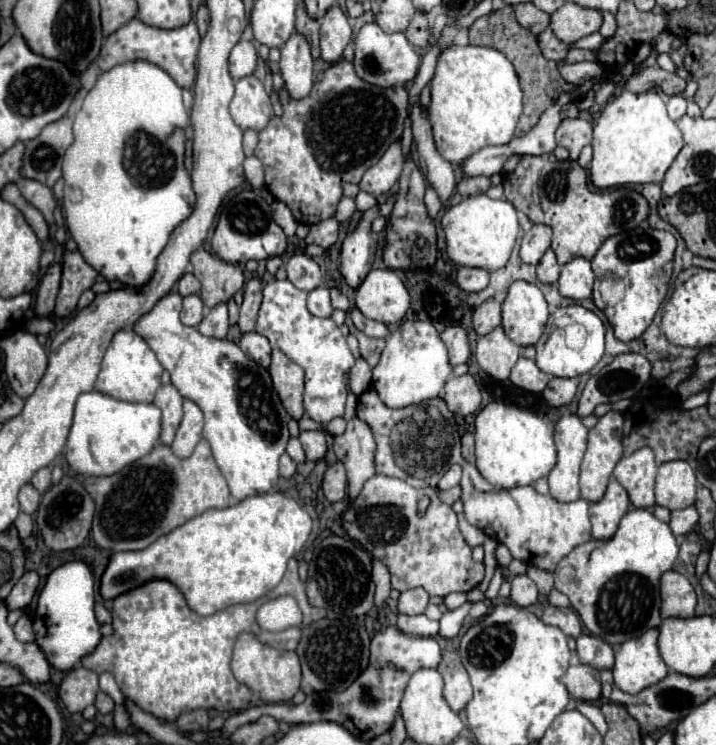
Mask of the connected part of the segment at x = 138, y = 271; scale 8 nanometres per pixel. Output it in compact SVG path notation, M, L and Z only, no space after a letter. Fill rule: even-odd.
M130 61L104 71L96 85L86 95L80 113L74 119L74 143L66 149L62 163L64 177L64 213L72 239L78 243L78 251L98 273L108 281L120 281L124 285L140 287L148 283L156 267L156 257L162 253L168 237L188 213L192 213L194 193L192 181L184 167L184 137L170 141L170 135L184 135L190 113L182 105L182 87L158 65L148 61ZM146 133L154 137L156 153L152 155L152 173L132 175L124 165L124 151L130 137Z

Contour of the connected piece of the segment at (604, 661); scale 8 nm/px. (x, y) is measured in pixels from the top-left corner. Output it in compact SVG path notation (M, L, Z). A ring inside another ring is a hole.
M582 633L576 639L576 655L580 663L592 665L598 671L614 667L614 649L596 635Z

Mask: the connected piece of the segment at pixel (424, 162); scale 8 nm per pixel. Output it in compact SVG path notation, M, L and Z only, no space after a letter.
M414 103L410 107L412 117L412 131L414 131L414 143L418 151L418 165L428 183L438 193L440 201L448 201L448 197L456 189L456 175L450 161L446 161L432 139L432 127L426 113L420 113L420 103Z

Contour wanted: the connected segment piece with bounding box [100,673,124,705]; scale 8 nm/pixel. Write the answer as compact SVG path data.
M100 673L100 689L106 695L110 695L116 705L124 703L124 695L120 693L120 689L118 689L118 685L116 685L116 681L114 681L114 677L110 673Z

